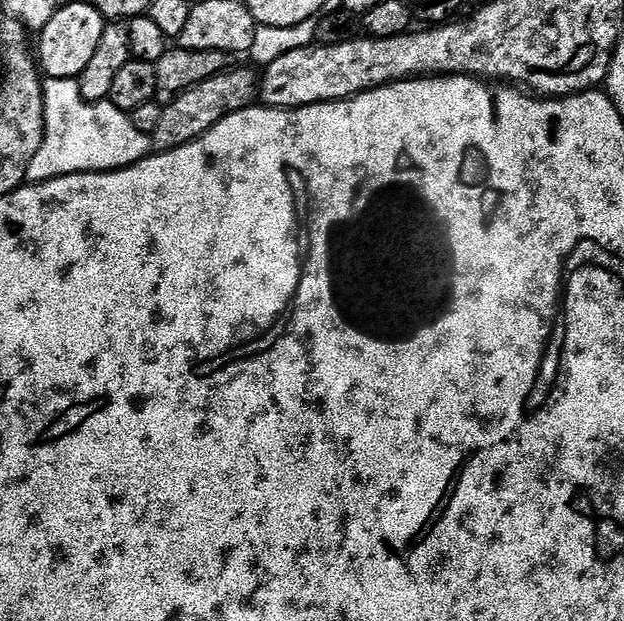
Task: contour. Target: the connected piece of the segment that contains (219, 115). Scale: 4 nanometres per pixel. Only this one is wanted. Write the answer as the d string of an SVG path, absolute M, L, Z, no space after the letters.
M233 67L225 73L214 75L194 87L190 87L184 93L171 98L162 108L162 119L158 127L150 134L152 148L155 152L165 153L171 149L182 147L191 141L197 141L210 127L214 127L226 115L237 113L249 108L257 100L260 87L260 78L255 68L239 69Z

